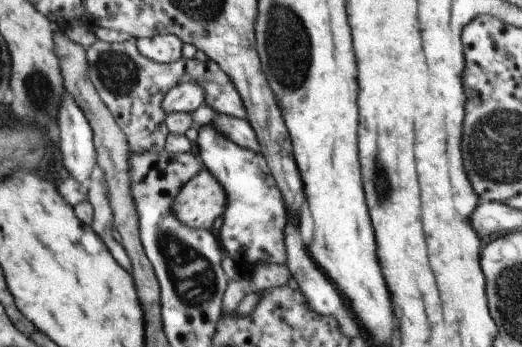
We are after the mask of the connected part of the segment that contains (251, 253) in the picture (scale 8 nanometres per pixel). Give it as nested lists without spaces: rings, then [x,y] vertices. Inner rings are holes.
[[[214,123],[198,128],[197,144],[204,165],[223,184],[229,196],[229,206],[220,229],[222,248],[246,269],[258,262],[286,265],[284,230],[289,218],[282,192],[270,174],[266,158],[226,138]]]

